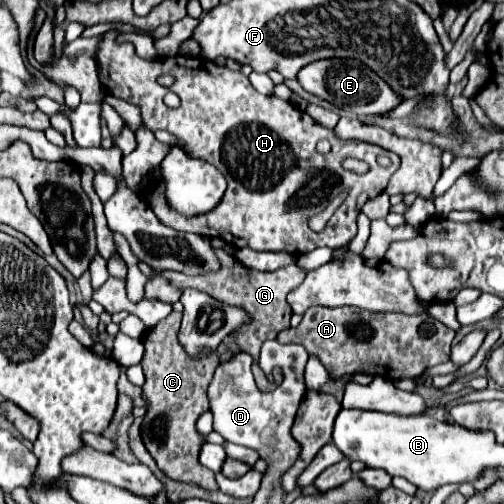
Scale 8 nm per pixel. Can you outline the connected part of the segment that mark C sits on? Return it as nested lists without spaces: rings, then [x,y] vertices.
[[[174,310],[168,318],[160,320],[154,328],[146,330],[142,336],[144,358],[140,364],[146,376],[146,382],[142,386],[142,398],[146,400],[146,414],[142,418],[140,436],[146,450],[168,478],[196,484],[204,490],[214,492],[218,490],[216,478],[198,460],[204,436],[196,430],[196,420],[210,408],[206,388],[208,382],[212,382],[216,364],[220,364],[220,354],[212,350],[212,352],[200,352],[196,358],[188,356],[178,342],[180,322],[182,322],[182,312]]]

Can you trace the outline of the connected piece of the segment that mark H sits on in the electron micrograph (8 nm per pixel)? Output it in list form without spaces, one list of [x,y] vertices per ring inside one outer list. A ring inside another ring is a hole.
[[[110,30],[110,32],[102,34],[102,40],[98,44],[96,62],[98,62],[102,86],[104,86],[104,74],[106,74],[106,80],[108,80],[106,90],[116,98],[122,98],[130,104],[140,106],[142,120],[144,120],[146,128],[150,128],[152,132],[154,130],[170,132],[172,136],[178,138],[178,146],[190,158],[200,158],[204,162],[214,164],[228,180],[228,188],[226,188],[224,198],[220,200],[220,206],[216,206],[216,210],[210,210],[208,214],[200,214],[200,216],[192,216],[192,218],[184,218],[184,214],[176,214],[176,210],[174,212],[170,210],[168,198],[164,198],[164,182],[150,186],[146,192],[146,198],[160,222],[164,222],[166,226],[170,226],[174,230],[194,232],[194,234],[202,234],[206,238],[222,238],[232,248],[248,246],[252,250],[290,252],[294,256],[312,252],[322,246],[340,248],[340,246],[348,244],[352,240],[352,236],[356,236],[356,216],[358,216],[362,204],[366,200],[378,196],[380,192],[384,192],[390,176],[400,166],[400,158],[394,152],[388,152],[370,142],[352,142],[352,140],[342,142],[340,138],[336,138],[334,130],[320,126],[310,114],[298,110],[292,102],[282,100],[274,94],[264,96],[264,94],[256,92],[252,88],[250,80],[242,72],[234,72],[226,66],[218,66],[216,62],[206,60],[202,56],[186,58],[186,56],[178,54],[172,58],[158,56],[154,60],[144,60],[144,58],[136,56],[134,46],[130,42],[116,42],[118,36],[120,34],[116,30]],[[162,74],[174,76],[174,84],[170,88],[164,88],[156,82],[158,76],[162,76]],[[168,92],[178,94],[178,98],[180,98],[178,108],[168,108],[164,104],[164,96]],[[322,138],[330,140],[330,144],[332,144],[332,150],[328,154],[318,154],[318,150],[316,150],[316,144]],[[378,154],[386,154],[392,160],[392,164],[388,168],[378,166],[378,162],[376,162]],[[346,158],[366,160],[370,164],[370,170],[366,174],[354,174],[354,172],[342,168],[342,162]],[[344,190],[348,190],[348,196],[340,204],[340,208],[334,212],[334,216],[328,220],[326,228],[322,232],[312,232],[308,228],[308,218],[322,212]]]

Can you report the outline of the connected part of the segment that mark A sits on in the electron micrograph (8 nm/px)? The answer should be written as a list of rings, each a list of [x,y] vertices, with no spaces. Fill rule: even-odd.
[[[312,306],[304,312],[302,324],[278,334],[278,342],[302,344],[308,354],[318,356],[334,380],[358,372],[382,376],[388,380],[422,376],[424,370],[448,362],[452,340],[454,330],[446,328],[430,314],[406,316],[394,312],[362,312],[350,306]]]

